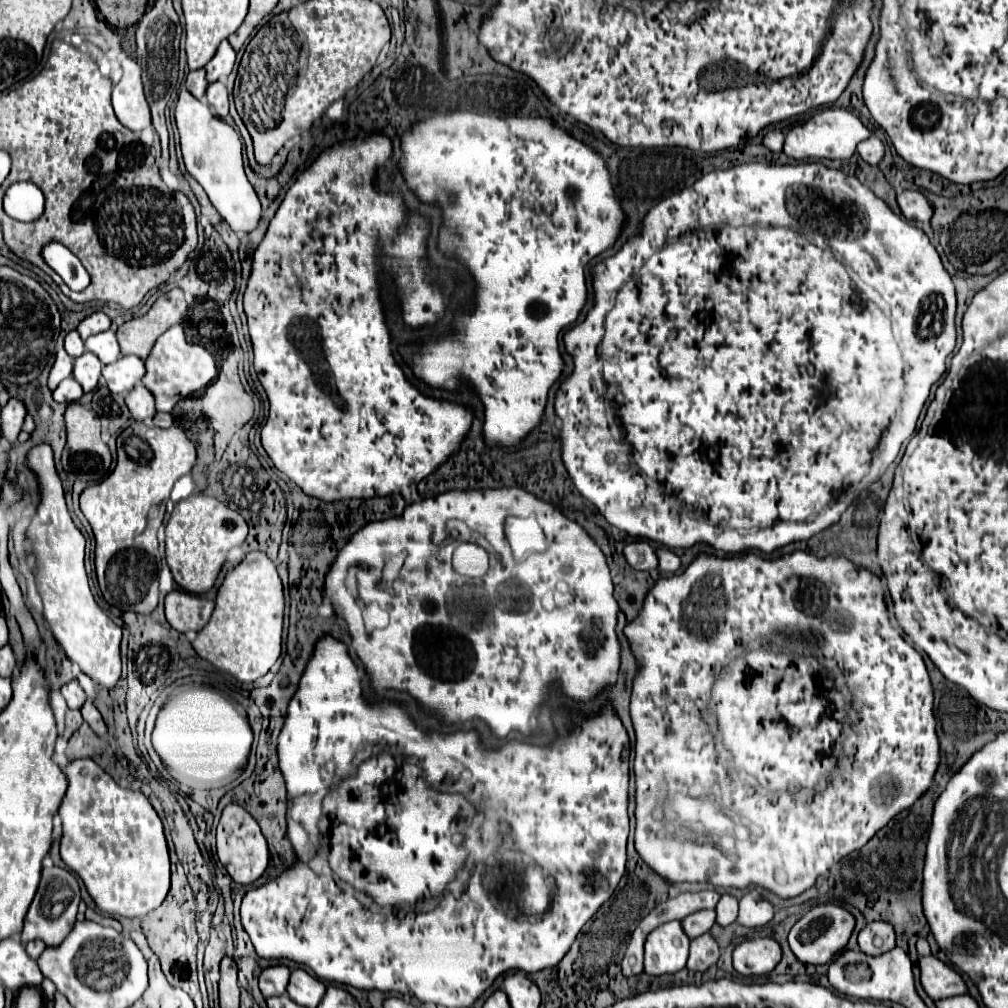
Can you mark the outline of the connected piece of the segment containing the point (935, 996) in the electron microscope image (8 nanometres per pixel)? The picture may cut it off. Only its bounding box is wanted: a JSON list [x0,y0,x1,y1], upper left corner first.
[920,956,968,1000]

